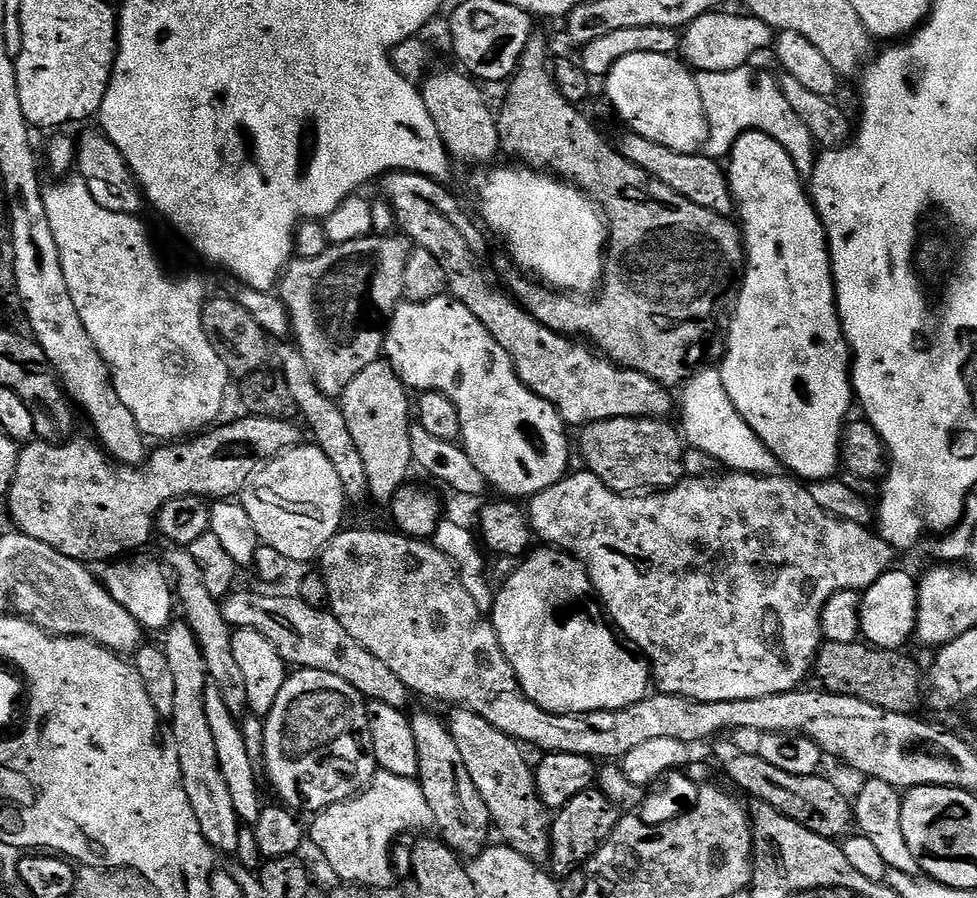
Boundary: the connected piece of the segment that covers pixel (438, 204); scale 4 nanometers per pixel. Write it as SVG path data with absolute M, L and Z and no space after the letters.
M389 172L383 177L382 183L384 183L385 192L383 195L396 216L399 231L407 236L415 247L430 250L430 254L434 254L434 258L442 262L442 270L446 270L448 292L452 299L461 300L466 310L470 310L470 314L474 314L474 318L478 318L478 322L482 322L482 326L486 326L486 330L494 334L498 346L502 346L502 350L510 354L518 378L530 391L554 405L560 417L564 419L565 425L583 426L610 418L642 418L643 416L668 418L671 417L671 412L673 415L674 402L672 406L672 396L668 393L671 391L665 385L654 382L654 378L638 370L623 368L622 365L615 364L595 347L579 339L550 330L542 322L533 318L528 311L521 308L505 289L504 293L487 276L488 244L484 241L483 234L480 233L481 225L479 223L476 225L460 209L459 202L444 189L445 185L441 181L433 180L431 176L423 176L417 172Z

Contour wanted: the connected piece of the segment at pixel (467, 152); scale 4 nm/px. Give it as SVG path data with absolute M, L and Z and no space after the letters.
M463 70L434 72L423 81L422 95L426 110L430 110L430 118L434 118L434 126L438 126L438 134L448 148L448 155L459 163L461 160L464 164L491 165L495 161L492 159L500 152L500 135L496 125L497 113L488 105L480 89L483 87Z

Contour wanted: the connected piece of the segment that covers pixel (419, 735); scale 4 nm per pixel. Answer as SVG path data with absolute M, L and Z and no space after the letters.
M428 712L413 715L411 722L414 742L418 742L418 783L422 794L426 794L426 802L430 802L435 831L440 831L437 832L439 839L457 856L475 858L489 847L488 835L494 832L490 810L486 810L486 802L482 802L482 794L478 794L478 786L474 786L470 770L466 770L466 762L462 762L462 753L447 723Z

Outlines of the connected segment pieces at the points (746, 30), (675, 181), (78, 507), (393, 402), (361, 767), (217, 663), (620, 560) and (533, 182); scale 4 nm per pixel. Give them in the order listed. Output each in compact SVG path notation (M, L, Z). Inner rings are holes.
M717 10L702 14L683 29L681 35L681 57L697 73L728 73L745 67L751 56L768 49L775 43L776 32L768 23L756 16L736 16L728 10Z
M631 130L618 143L618 151L634 166L646 170L658 182L670 186L674 194L682 194L682 198L690 198L694 206L706 206L706 210L714 210L718 214L731 217L734 212L734 201L729 177L719 168L717 161L707 154L682 154L678 150L670 150L670 146L658 146L658 142L650 142L650 138L642 138L642 134Z
M244 414L241 415L241 417L241 420L236 420L233 424L224 424L221 428L218 428L219 426L213 427L211 430L205 431L195 438L188 438L183 442L172 442L167 446L160 446L162 448L158 449L157 452L155 449L155 451L145 459L142 467L121 466L119 463L113 462L110 459L108 452L106 452L99 443L93 442L93 444L91 444L90 441L79 440L79 438L65 440L59 444L29 442L23 445L20 450L20 457L18 458L18 466L14 470L12 485L6 497L8 512L12 515L13 522L16 523L13 524L15 531L26 534L30 538L38 538L38 542L46 542L46 546L58 550L58 554L66 554L66 558L74 558L88 566L96 566L99 560L104 560L103 562L117 561L123 557L127 557L129 554L135 553L137 550L143 549L140 547L151 538L152 532L154 536L154 521L159 517L160 510L166 502L170 502L174 498L182 498L183 496L199 496L209 502L231 501L243 493L244 487L248 485L249 480L251 480L269 460L274 459L276 456L281 456L283 452L289 452L292 448L299 448L302 443L300 432L295 428L297 425L291 420L275 420L274 418L254 416L251 414Z
M381 358L370 362L340 397L338 403L346 418L346 427L354 438L354 446L358 446L358 454L362 454L362 462L366 466L368 479L368 496L378 503L387 505L394 494L409 479L408 471L413 471L414 461L410 438L412 428L410 420L409 389L404 387L398 374L387 359Z
M302 668L293 671L278 693L278 702L264 721L263 771L268 771L268 780L276 787L283 803L289 809L315 814L331 804L340 804L353 799L369 787L376 775L376 759L370 742L368 704L361 692L354 690L350 682L338 678L338 674L326 674L322 670Z
M169 547L167 567L176 571L174 576L174 592L178 597L179 607L184 607L183 619L192 627L193 634L198 638L198 646L202 650L202 658L206 662L206 670L211 683L222 694L222 702L230 714L240 718L248 712L246 702L246 681L242 675L238 662L234 659L234 646L232 634L234 629L228 625L224 617L221 601L216 600L206 591L206 582L202 582L202 569L198 562L194 562L194 554L188 552L187 547Z
M573 471L554 486L531 497L526 504L528 521L532 523L533 533L539 539L541 536L544 539L541 541L545 545L568 552L583 562L588 577L592 579L592 589L607 619L615 625L619 635L629 645L637 644L632 646L639 649L643 659L648 661L655 687L657 684L657 689L666 694L698 702L726 702L766 698L770 694L797 691L807 676L809 679L816 656L822 647L820 619L826 602L830 602L830 598L834 598L836 592L863 593L872 583L878 581L878 578L882 578L884 572L891 569L894 564L892 545L887 544L871 527L855 524L852 520L839 520L837 516L822 510L822 506L818 506L818 502L812 497L811 491L799 479L788 474L755 476L749 472L729 471L727 474L707 476L701 480L685 478L673 488L656 490L651 494L625 494L611 492L592 472L579 471Z
M527 166L496 167L489 167L485 171L489 172L476 180L476 192L480 195L480 212L485 220L483 223L488 223L508 243L513 258L525 268L525 273L539 278L553 289L569 294L595 293L604 275L608 238L606 221L600 209L579 188L543 170Z

